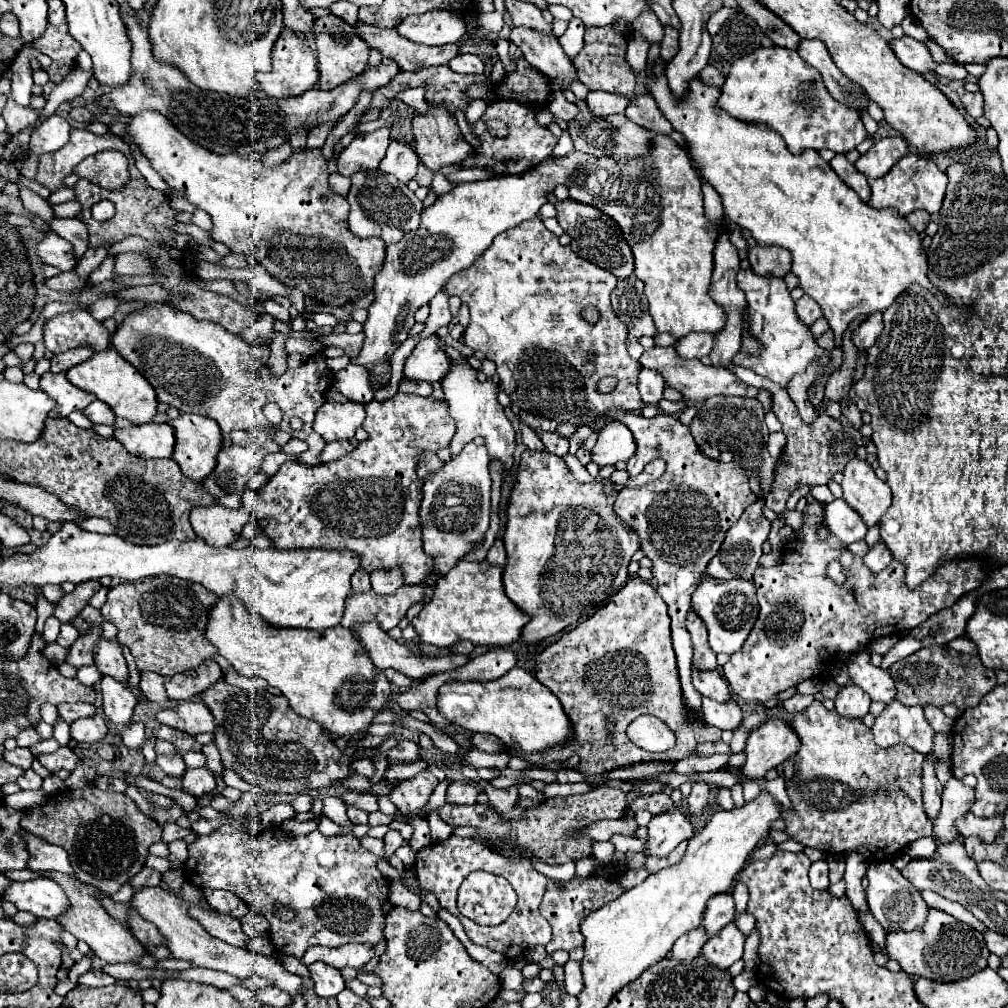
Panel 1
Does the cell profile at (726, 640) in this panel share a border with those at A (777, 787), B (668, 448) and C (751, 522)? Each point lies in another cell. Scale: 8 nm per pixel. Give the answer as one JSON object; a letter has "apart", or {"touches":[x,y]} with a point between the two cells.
{"A":"apart","B":{"touches":[693,591]},"C":{"touches":[727,579]}}

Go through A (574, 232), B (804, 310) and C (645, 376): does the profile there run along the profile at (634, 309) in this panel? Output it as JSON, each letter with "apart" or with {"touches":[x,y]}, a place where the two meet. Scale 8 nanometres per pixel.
{"A":{"touches":[625,277]},"B":"apart","C":"apart"}

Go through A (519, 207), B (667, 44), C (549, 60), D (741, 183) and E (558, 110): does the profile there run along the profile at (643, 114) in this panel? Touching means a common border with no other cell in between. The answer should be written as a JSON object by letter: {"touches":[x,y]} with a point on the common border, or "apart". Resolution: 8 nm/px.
{"A":{"touches":[660,133]},"B":"apart","C":"apart","D":{"touches":[661,111]},"E":"apart"}

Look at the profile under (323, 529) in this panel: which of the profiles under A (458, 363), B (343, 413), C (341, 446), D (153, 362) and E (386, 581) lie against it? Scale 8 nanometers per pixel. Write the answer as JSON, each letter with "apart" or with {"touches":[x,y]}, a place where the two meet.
{"A":{"touches":[453,419]},"B":{"touches":[364,415]},"C":{"touches":[340,457]},"D":{"touches":[308,465]},"E":{"touches":[390,569]}}

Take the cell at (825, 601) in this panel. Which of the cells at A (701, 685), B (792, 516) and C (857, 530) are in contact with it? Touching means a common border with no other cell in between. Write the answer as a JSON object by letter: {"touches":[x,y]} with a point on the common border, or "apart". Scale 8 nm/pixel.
{"A":{"touches":[727,684]},"B":{"touches":[803,516]},"C":{"touches":[838,540]}}

